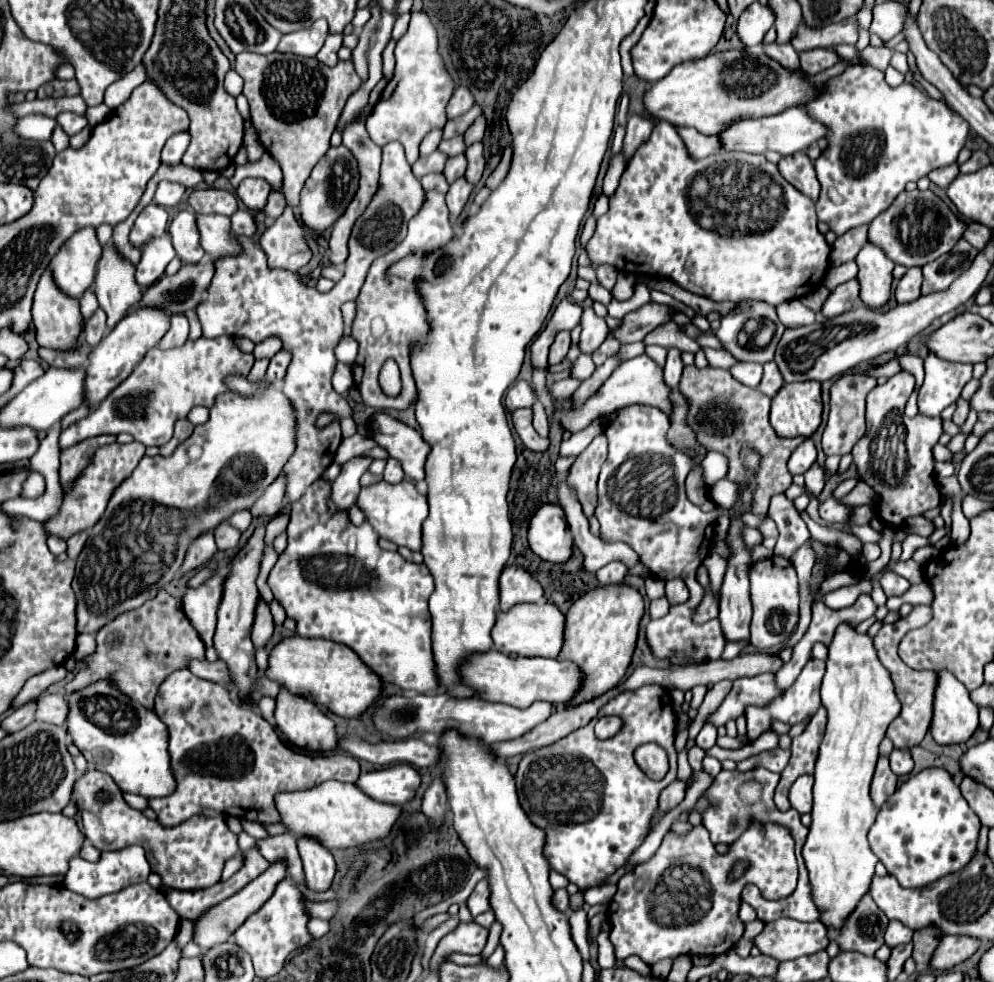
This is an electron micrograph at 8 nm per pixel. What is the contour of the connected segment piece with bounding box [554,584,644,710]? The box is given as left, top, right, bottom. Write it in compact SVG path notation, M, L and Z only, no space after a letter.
M626 584L600 586L586 592L570 606L570 610L566 612L564 628L566 644L562 646L562 652L556 656L556 660L570 660L578 664L578 668L582 670L584 688L578 690L578 696L574 696L572 702L554 704L554 710L558 710L558 706L582 704L582 700L594 700L594 696L602 696L602 692L608 692L618 684L618 680L626 674L626 668L630 666L642 614L644 600L640 592Z

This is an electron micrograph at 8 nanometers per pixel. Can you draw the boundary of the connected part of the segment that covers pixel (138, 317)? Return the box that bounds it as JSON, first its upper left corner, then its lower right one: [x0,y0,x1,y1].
[86,308,172,402]

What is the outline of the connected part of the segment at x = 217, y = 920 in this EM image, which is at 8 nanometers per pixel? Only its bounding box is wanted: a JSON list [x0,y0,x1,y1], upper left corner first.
[194,860,288,948]

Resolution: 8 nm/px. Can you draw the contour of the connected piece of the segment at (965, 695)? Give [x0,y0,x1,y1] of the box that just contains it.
[930,672,978,744]

